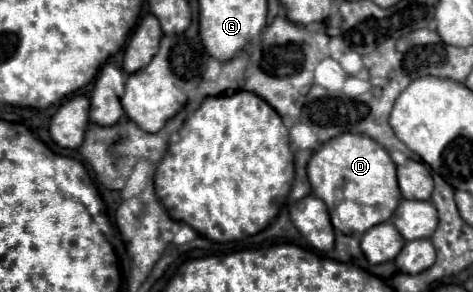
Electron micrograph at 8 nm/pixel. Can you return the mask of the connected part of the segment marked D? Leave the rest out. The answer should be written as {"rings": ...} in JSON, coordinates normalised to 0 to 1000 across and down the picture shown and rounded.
{"rings":[[[727,455],[681,490],[651,551],[651,613],[664,668],[689,695],[706,784],[732,805],[765,805],[791,771],[820,757],[850,682],[837,627],[837,565],[820,517],[761,455]]]}

